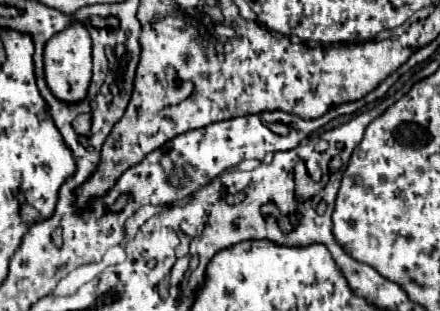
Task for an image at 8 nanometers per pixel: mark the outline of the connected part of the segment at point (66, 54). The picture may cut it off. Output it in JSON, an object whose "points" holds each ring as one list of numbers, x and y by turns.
{"points":[[73,20,63,32,55,34,43,52,45,60,45,82,53,96,65,104,77,104,87,98,87,90,91,84,93,64,91,64,91,36,79,20]]}

